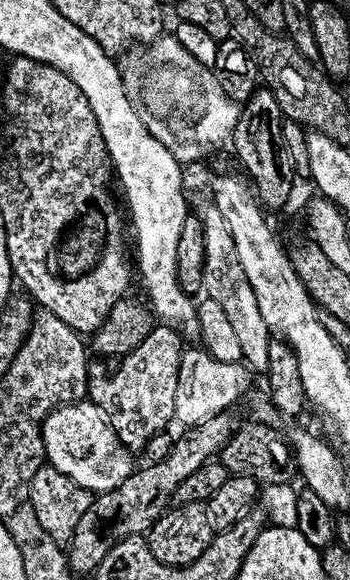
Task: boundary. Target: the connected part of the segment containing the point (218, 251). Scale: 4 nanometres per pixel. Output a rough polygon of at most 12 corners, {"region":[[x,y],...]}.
{"region":[[219,208],[199,211],[204,293],[227,312],[244,365],[268,371],[271,331]]}

